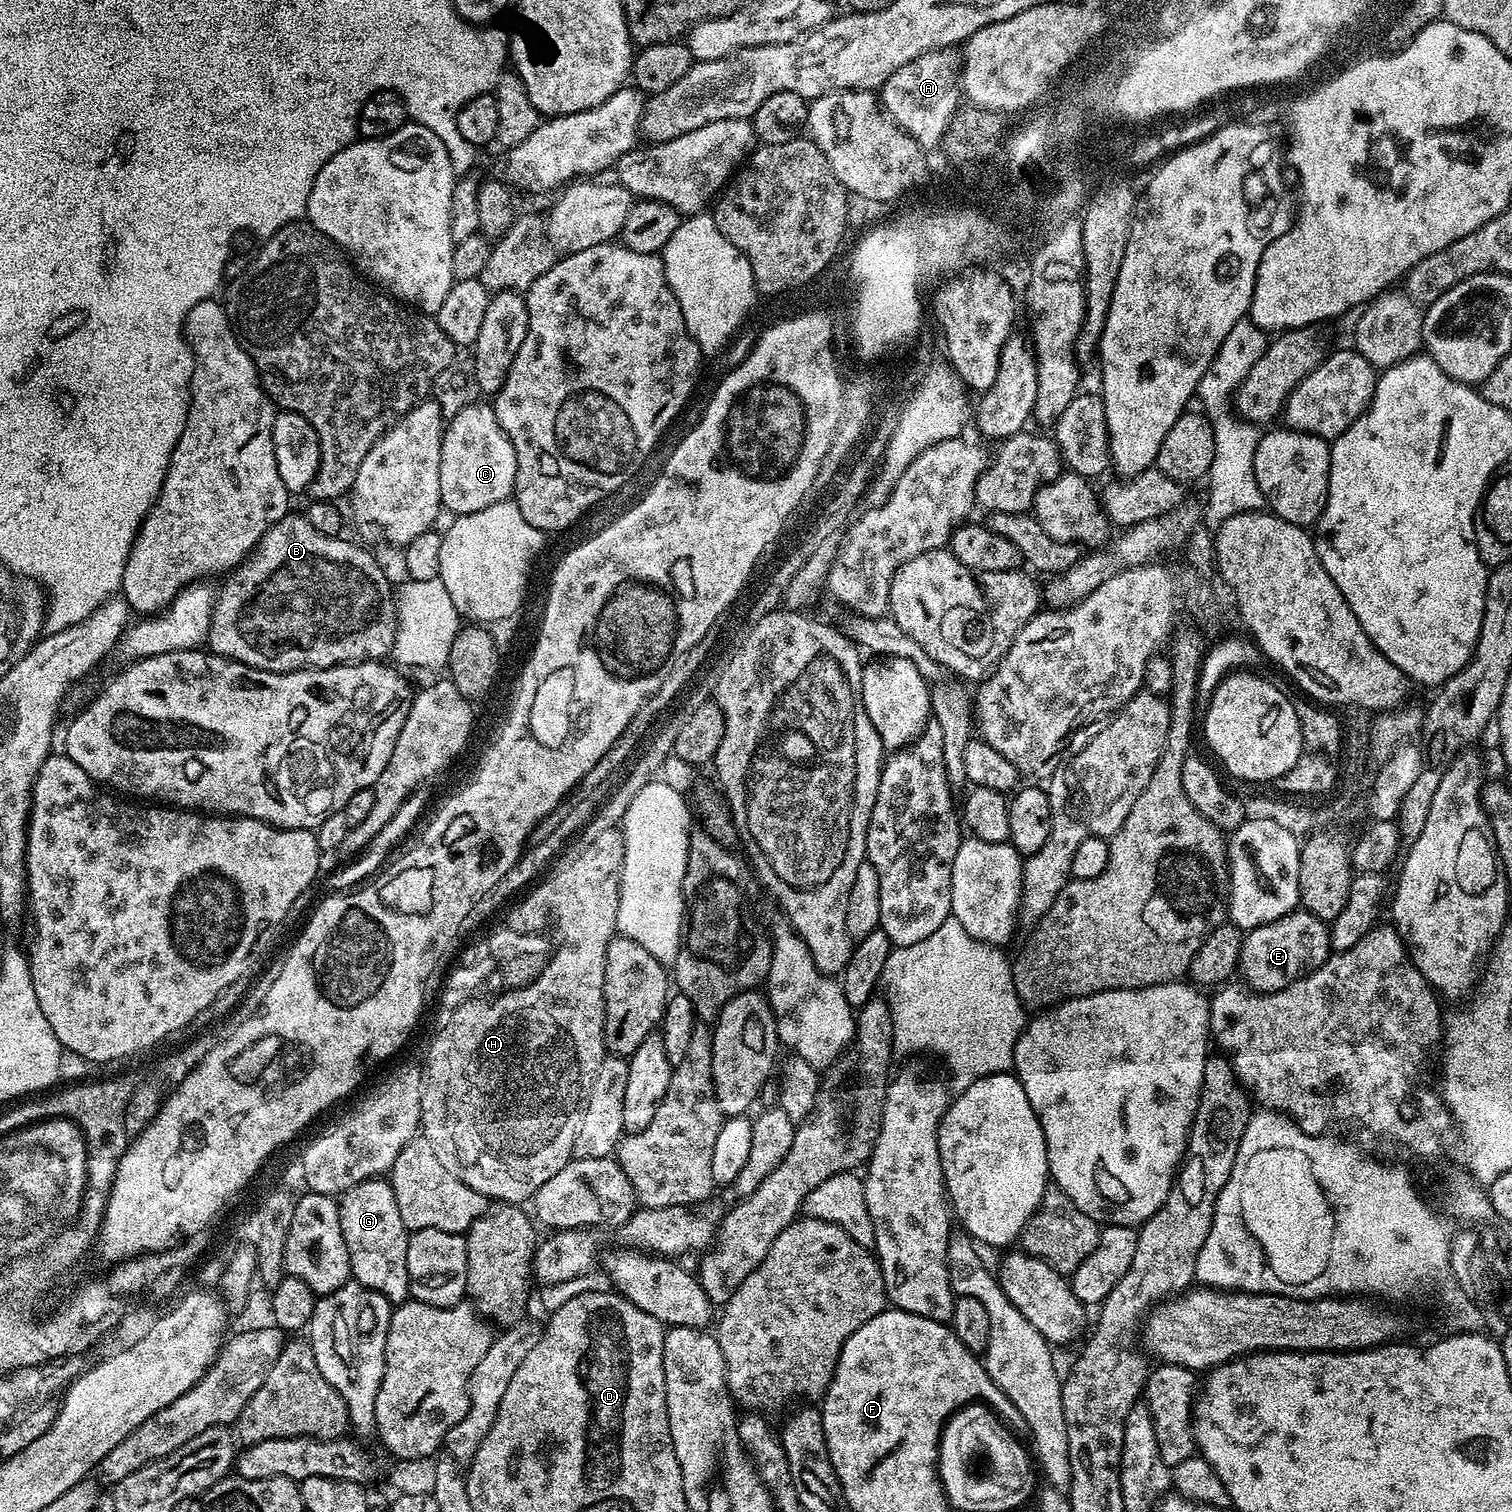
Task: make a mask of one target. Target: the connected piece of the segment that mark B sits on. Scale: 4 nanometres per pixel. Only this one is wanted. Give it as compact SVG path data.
M289 514L271 524L251 555L227 577L220 592L218 588L207 647L217 656L263 672L300 672L303 668L361 664L363 660L383 661L396 645L398 600L379 562L366 549L344 539L320 534L304 514Z

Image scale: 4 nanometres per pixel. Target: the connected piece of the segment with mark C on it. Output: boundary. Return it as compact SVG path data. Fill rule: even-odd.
M477 402L458 410L447 421L440 440L440 503L456 516L474 514L502 502L516 487L514 446L502 430L491 403Z

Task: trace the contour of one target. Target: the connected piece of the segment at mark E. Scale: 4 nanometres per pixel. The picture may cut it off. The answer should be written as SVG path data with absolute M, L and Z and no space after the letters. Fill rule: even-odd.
M1297 910L1251 929L1240 951L1239 975L1254 992L1277 992L1327 962L1332 946L1330 928L1314 914Z

